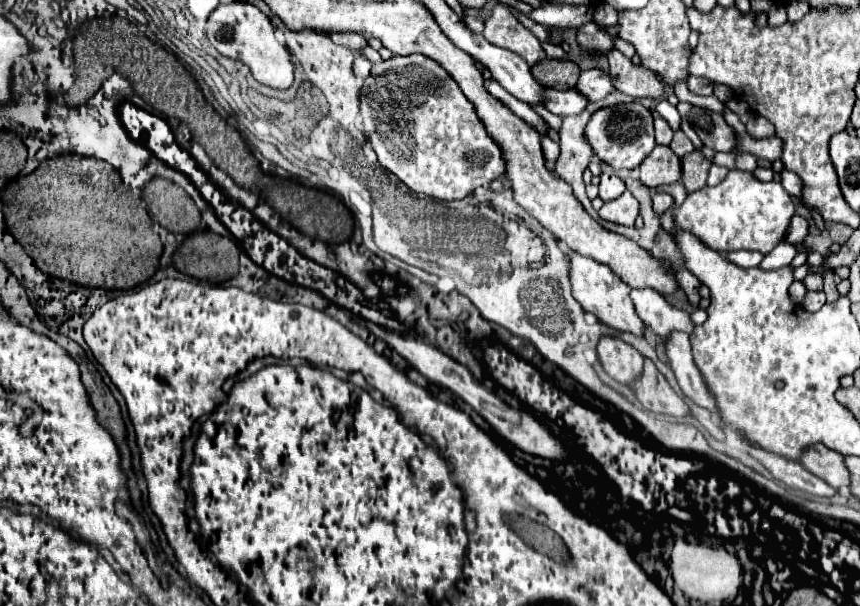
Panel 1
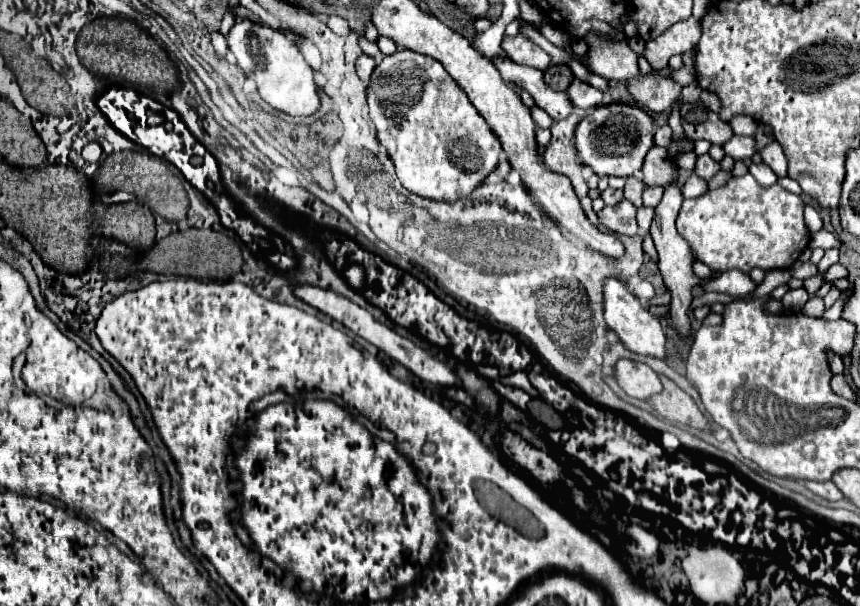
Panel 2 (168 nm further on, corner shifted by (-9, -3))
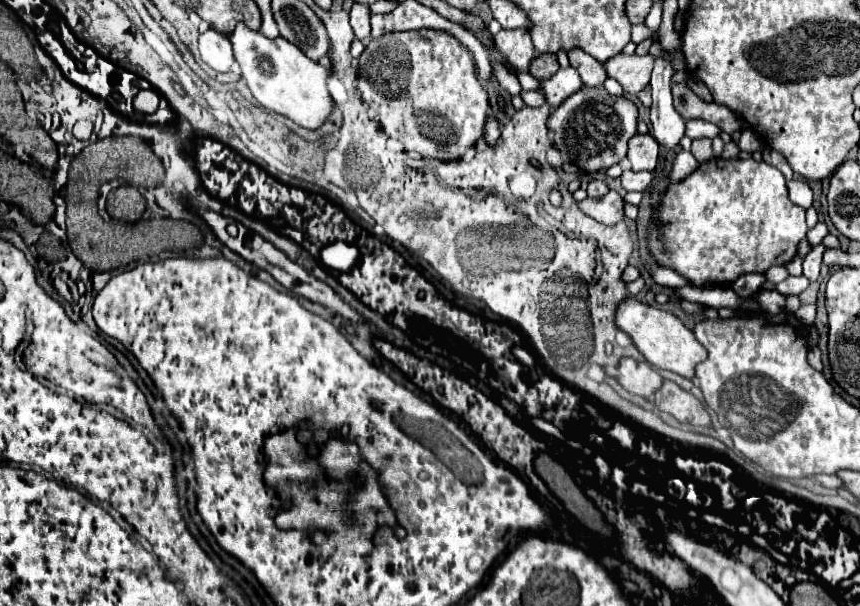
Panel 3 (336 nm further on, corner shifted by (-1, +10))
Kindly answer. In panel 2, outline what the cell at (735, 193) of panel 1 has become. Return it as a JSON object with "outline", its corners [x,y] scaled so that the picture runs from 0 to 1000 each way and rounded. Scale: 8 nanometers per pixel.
{"outline":[[[872,287],[863,294],[853,290],[844,307],[835,314],[821,317],[805,330],[795,330],[786,360],[786,376],[788,386],[802,403],[812,429],[823,436],[828,446],[840,446],[840,449],[849,442],[860,442],[863,449],[872,449],[877,439],[891,449],[900,442],[919,442],[942,399],[942,380],[935,370],[935,330],[912,314],[907,304],[888,310]]]}

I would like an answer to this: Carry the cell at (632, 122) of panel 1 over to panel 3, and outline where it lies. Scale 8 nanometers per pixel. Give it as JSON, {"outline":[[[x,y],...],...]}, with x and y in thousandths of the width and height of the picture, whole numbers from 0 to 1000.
{"outline":[[[677,144],[640,186],[635,210],[644,219],[644,243],[651,249],[656,269],[693,285],[728,259],[730,233],[740,223],[740,200],[742,180],[733,163],[712,160],[702,144]]]}

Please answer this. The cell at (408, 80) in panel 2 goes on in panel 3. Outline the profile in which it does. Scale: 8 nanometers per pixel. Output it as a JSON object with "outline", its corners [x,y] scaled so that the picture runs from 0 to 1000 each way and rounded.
{"outline":[[[458,51],[442,64],[433,64],[419,91],[416,130],[421,167],[435,183],[440,183],[447,219],[465,233],[474,252],[484,252],[493,262],[528,266],[535,262],[544,243],[551,243],[553,233],[563,223],[563,200],[570,183],[565,147],[556,134],[551,91],[521,51]]]}

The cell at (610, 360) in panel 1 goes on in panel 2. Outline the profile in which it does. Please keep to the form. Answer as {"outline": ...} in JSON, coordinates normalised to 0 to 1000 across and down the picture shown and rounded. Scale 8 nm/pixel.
{"outline":[[[721,591],[714,604],[716,627],[721,640],[737,657],[753,660],[758,650],[770,644],[765,617],[749,597],[737,597],[730,591]]]}

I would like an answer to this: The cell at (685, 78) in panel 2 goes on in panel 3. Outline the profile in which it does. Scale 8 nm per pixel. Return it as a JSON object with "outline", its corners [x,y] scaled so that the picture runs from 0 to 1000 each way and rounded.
{"outline":[[[716,91],[709,101],[702,104],[707,127],[716,130],[726,150],[735,160],[740,160],[744,150],[749,150],[756,137],[758,120],[758,101],[756,91],[742,94],[742,91]]]}

